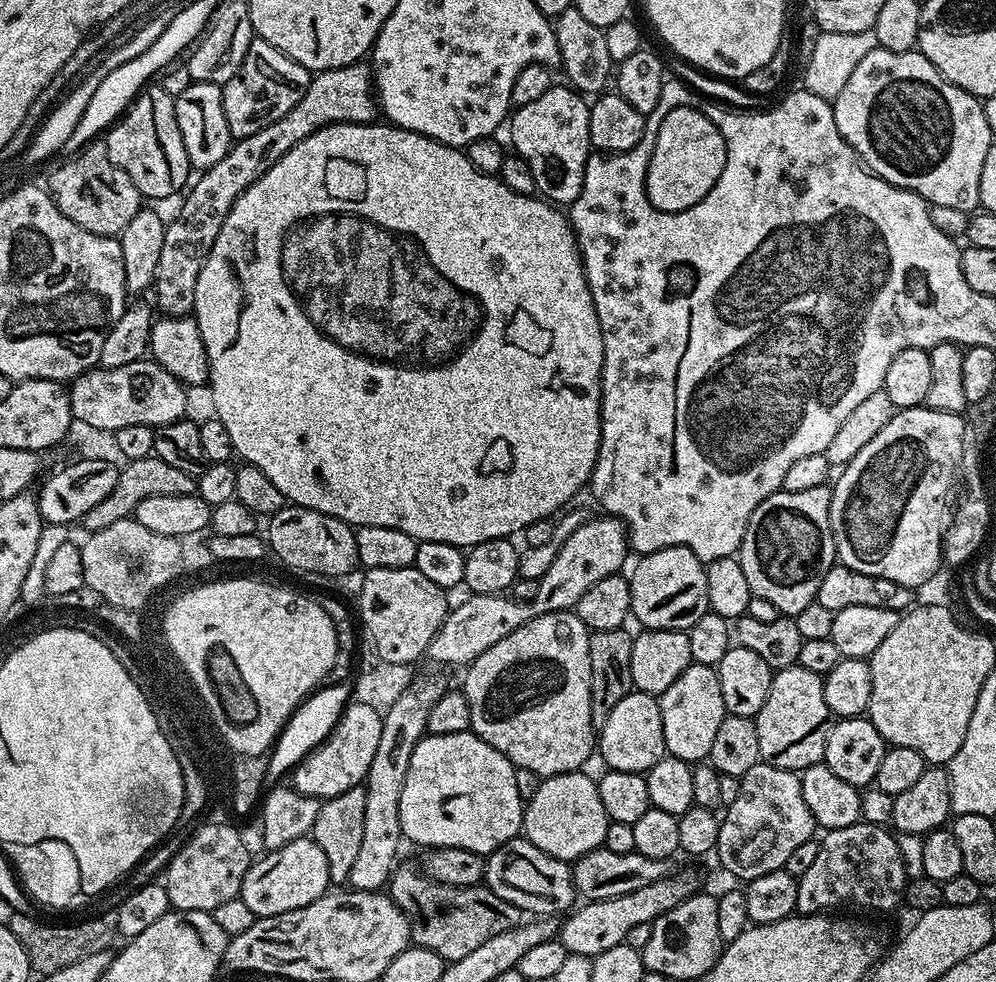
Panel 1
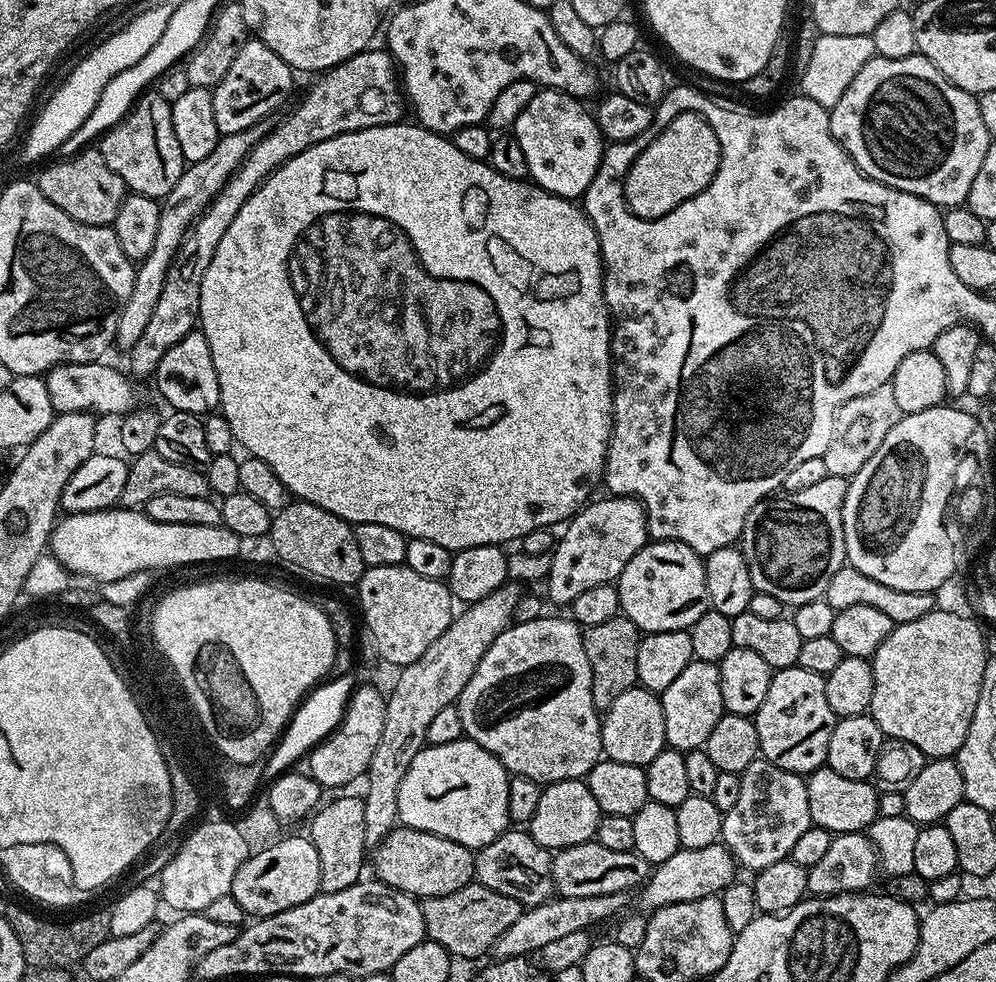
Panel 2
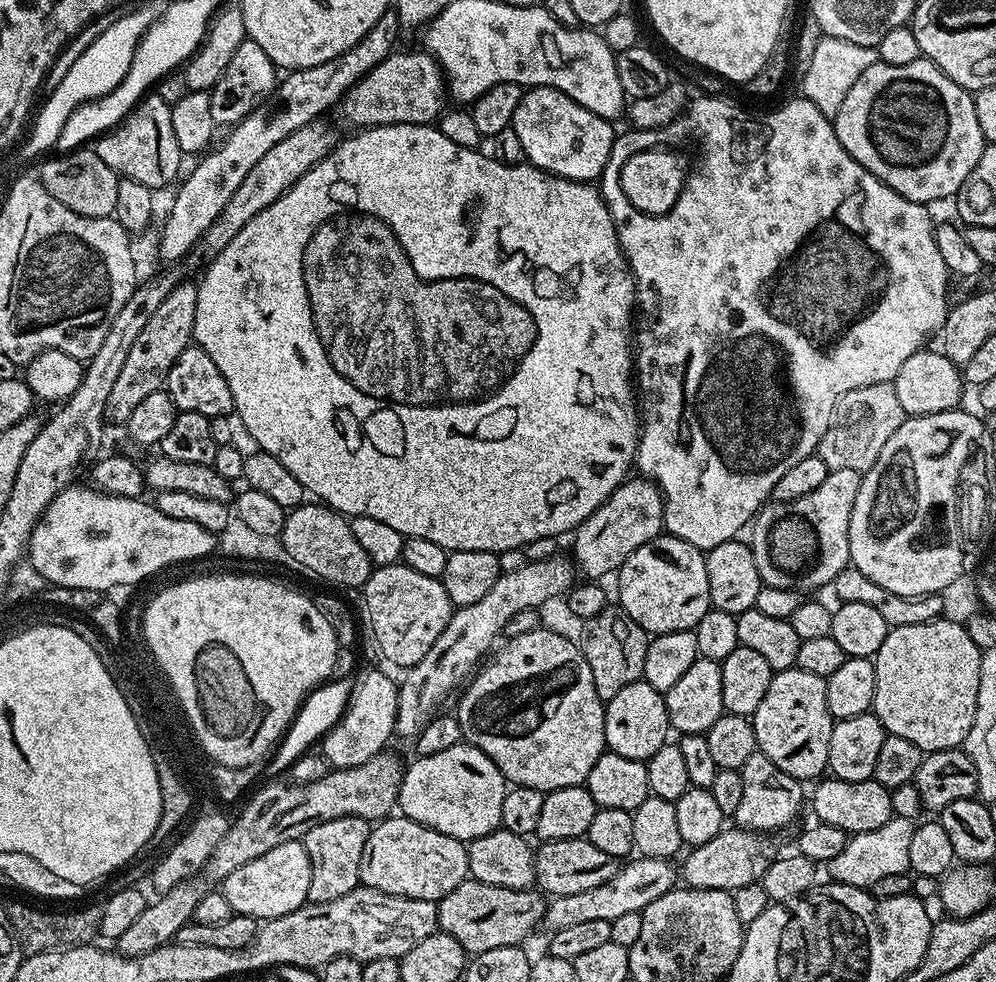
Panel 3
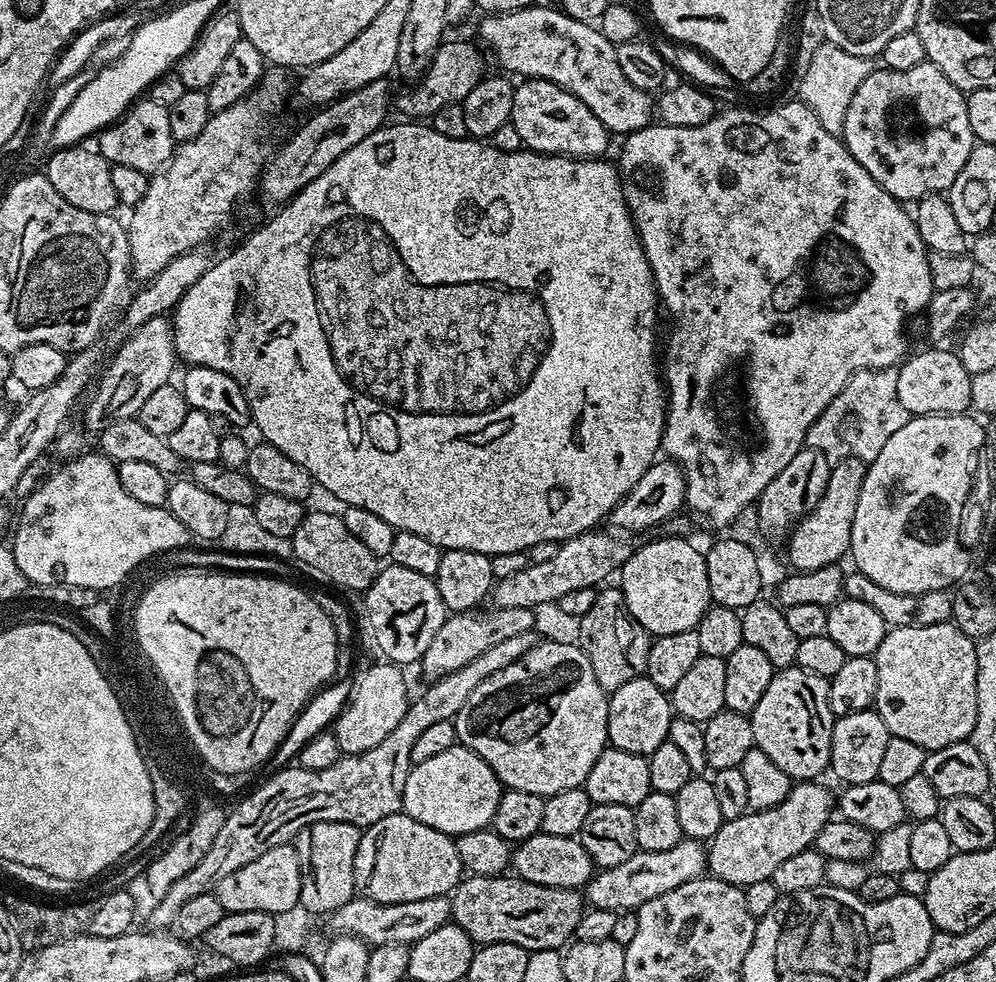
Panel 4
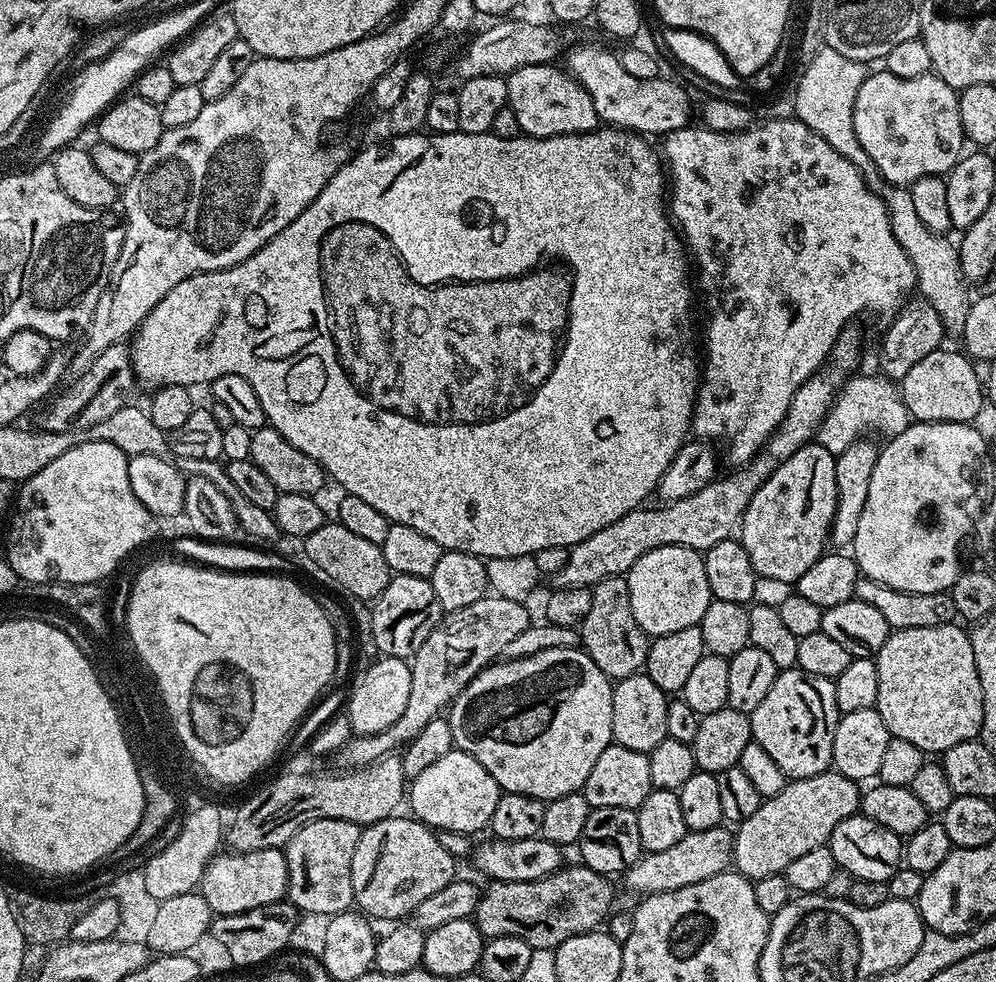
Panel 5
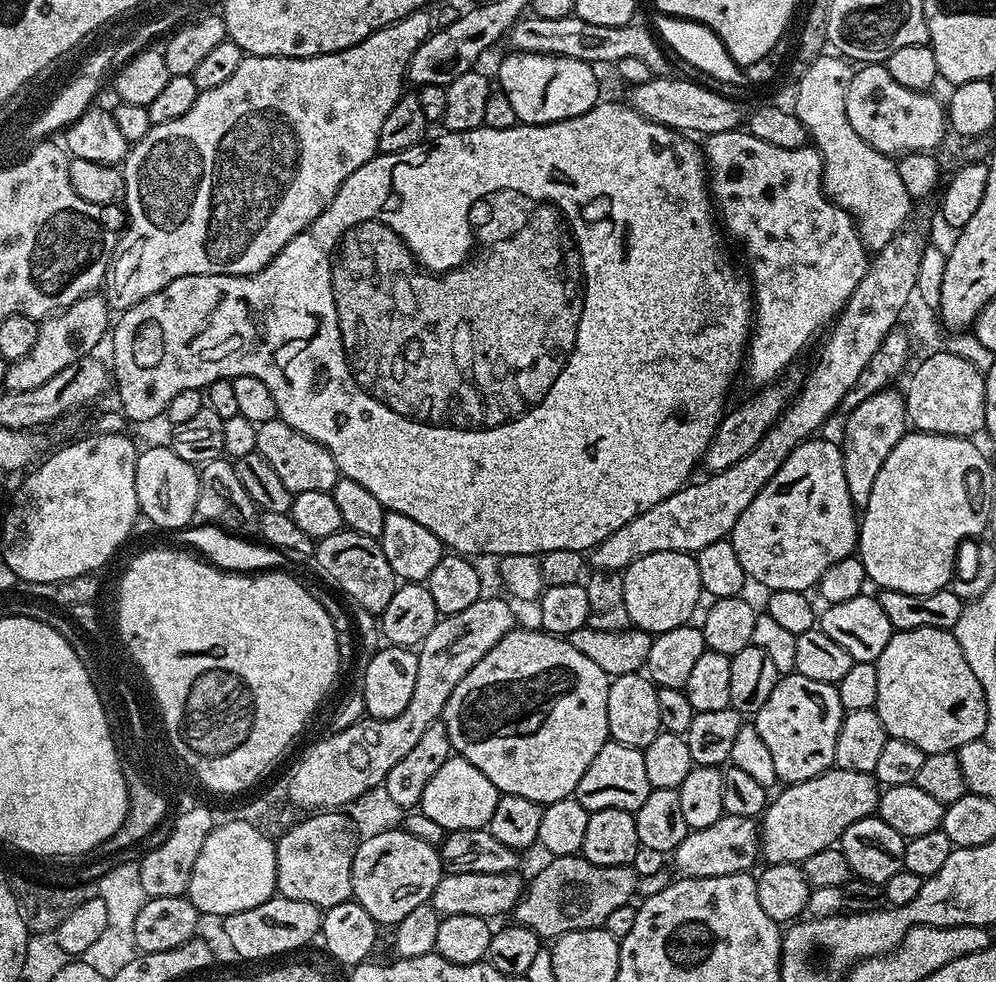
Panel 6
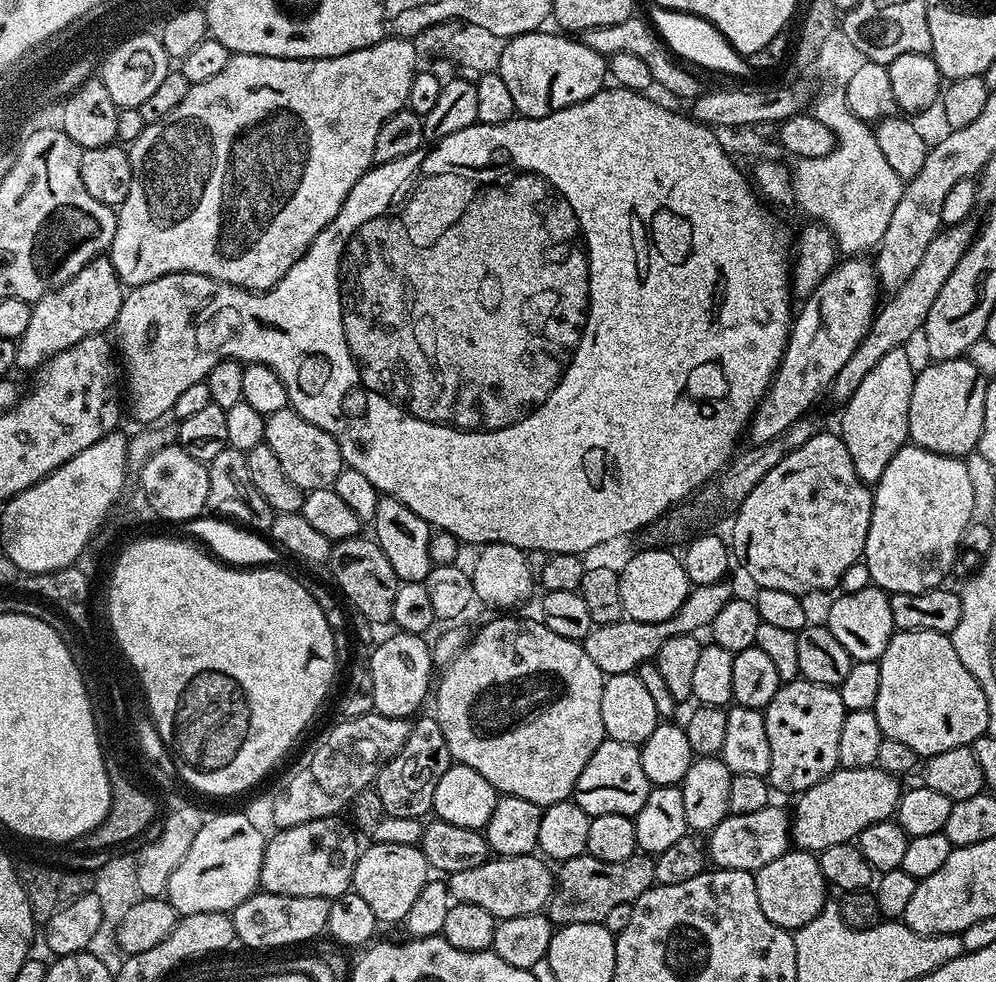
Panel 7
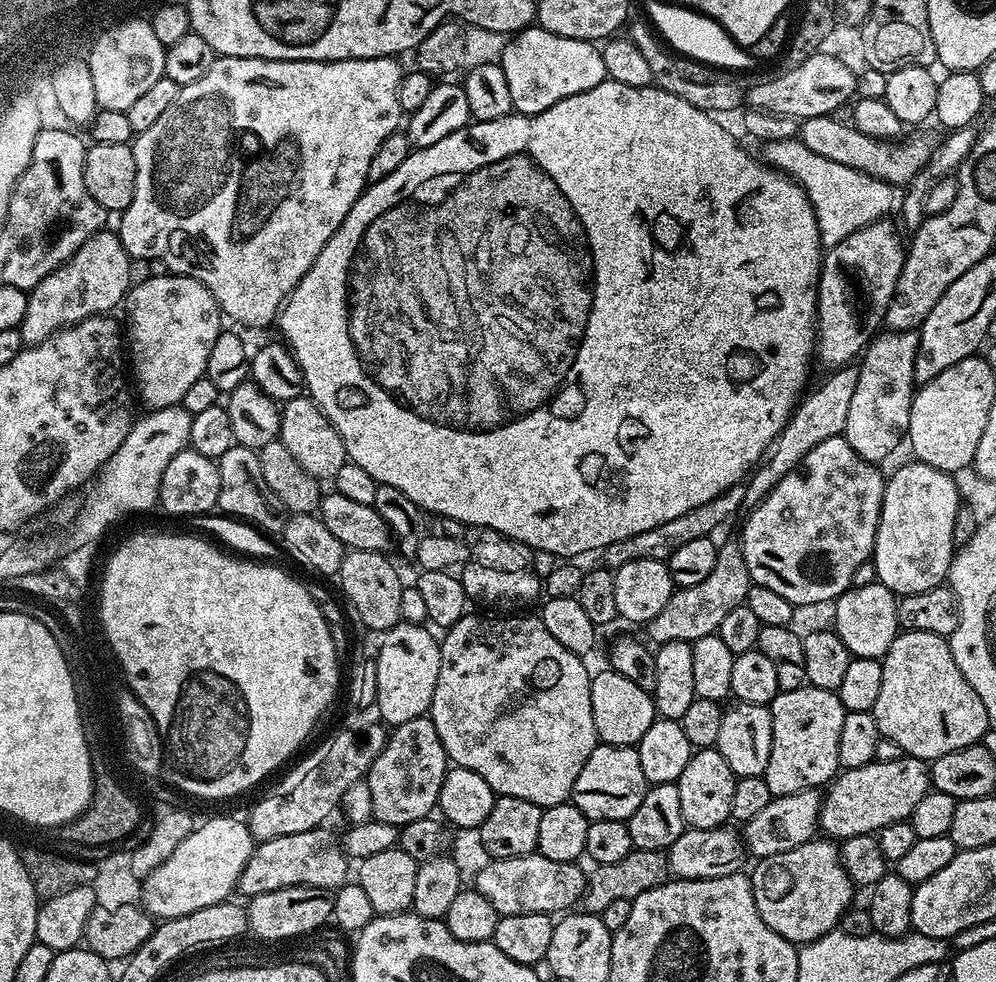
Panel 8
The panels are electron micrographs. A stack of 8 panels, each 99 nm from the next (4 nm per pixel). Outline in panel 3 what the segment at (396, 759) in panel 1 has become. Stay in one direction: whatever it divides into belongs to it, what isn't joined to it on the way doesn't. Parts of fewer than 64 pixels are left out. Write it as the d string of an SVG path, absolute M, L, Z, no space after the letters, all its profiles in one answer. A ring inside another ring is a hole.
M557 554L545 561L527 561L518 566L518 570L501 572L498 582L490 586L490 591L483 598L478 598L478 602L470 602L470 606L453 611L446 630L438 634L434 646L430 646L423 658L414 667L407 669L403 679L399 681L395 730L397 737L414 738L424 729L426 722L432 719L439 709L436 707L493 651L492 643L498 638L501 639L506 622L510 622L510 618L518 614L518 610L538 609L551 597L565 595L568 589L577 583L577 569L573 561L565 556Z

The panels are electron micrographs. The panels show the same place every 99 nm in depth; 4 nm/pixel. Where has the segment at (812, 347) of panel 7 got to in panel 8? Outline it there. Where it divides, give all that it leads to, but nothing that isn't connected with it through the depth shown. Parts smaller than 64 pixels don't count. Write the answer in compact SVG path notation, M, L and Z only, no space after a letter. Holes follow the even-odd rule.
M891 219L876 220L855 229L854 234L842 238L834 247L823 253L820 266L820 283L816 289L816 347L814 356L825 364L825 369L835 370L857 359L868 347L868 341L881 331L884 312L890 306L894 290L898 286L898 274L904 265L905 241L900 241Z

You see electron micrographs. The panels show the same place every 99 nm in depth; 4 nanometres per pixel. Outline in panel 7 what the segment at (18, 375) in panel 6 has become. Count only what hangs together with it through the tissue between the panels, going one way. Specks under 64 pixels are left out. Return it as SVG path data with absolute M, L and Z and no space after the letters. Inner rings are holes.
M103 255L91 260L78 274L74 274L74 278L70 278L70 282L66 282L66 286L32 304L26 334L16 341L16 368L39 370L51 356L70 350L70 346L84 338L107 333L115 325L125 295L125 285L121 284L111 259Z

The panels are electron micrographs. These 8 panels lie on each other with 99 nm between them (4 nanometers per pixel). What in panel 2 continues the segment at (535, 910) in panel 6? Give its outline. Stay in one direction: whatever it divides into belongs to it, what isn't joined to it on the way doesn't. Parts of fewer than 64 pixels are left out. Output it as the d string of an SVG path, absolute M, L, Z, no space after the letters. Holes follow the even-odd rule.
M478 882L462 886L462 890L454 890L454 894L429 896L422 907L427 939L438 942L438 946L442 946L454 958L460 959L461 956L464 960L487 953L492 943L506 934L514 922L518 922L522 911L522 906L514 898L498 894Z

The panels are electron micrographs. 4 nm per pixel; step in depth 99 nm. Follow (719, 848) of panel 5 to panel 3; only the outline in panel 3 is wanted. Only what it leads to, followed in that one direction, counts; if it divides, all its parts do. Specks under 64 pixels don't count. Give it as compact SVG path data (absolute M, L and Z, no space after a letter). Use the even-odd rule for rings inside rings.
M632 858L627 861L610 882L602 882L602 886L594 886L594 890L581 890L579 894L557 896L545 907L543 927L549 933L566 930L566 926L575 926L581 922L595 920L613 920L622 914L643 912L654 898L662 898L670 889L677 887L678 872L672 869L672 860L662 858Z

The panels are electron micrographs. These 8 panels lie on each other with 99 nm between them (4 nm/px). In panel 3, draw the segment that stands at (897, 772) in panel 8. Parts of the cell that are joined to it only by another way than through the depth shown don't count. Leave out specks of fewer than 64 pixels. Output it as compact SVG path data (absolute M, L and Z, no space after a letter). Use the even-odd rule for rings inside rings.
M739 826L725 827L710 842L691 849L684 860L682 880L687 887L705 888L706 890L722 890L733 892L742 886L755 884L764 877L764 871L777 855L778 849L771 844L767 835L750 832Z

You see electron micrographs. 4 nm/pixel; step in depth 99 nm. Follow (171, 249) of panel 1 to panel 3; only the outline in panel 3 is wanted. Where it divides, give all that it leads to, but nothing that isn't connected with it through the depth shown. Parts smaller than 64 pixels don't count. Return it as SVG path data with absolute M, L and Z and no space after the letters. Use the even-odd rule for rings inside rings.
M394 50L382 62L378 62L378 66L374 66L374 70L362 77L340 100L338 112L344 115L346 123L353 124L353 129L377 128L380 124L432 124L439 121L446 108L446 81L439 62L426 50L400 51ZM178 282L162 302L162 306L158 306L156 313L150 317L150 322L146 322L142 334L138 334L134 346L130 346L130 355L122 365L118 382L114 382L114 390L110 390L110 398L104 411L105 421L109 425L127 425L130 414L134 414L136 407L149 394L159 392L167 385L170 366L174 366L174 362L178 362L178 354L182 354L182 350L186 350L193 343L192 331L197 306L197 285Z

